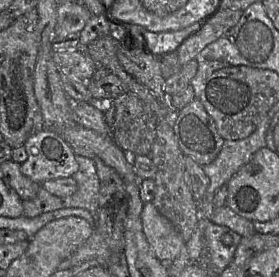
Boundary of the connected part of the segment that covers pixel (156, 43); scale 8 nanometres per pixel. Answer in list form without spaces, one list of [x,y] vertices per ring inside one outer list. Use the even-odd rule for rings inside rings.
[[[124,22],[124,28],[128,29],[133,35],[131,41],[133,45],[131,46],[144,49],[156,57],[176,52],[181,43],[191,34],[197,32],[202,25],[202,22],[196,22],[178,31],[151,32],[139,25]]]

